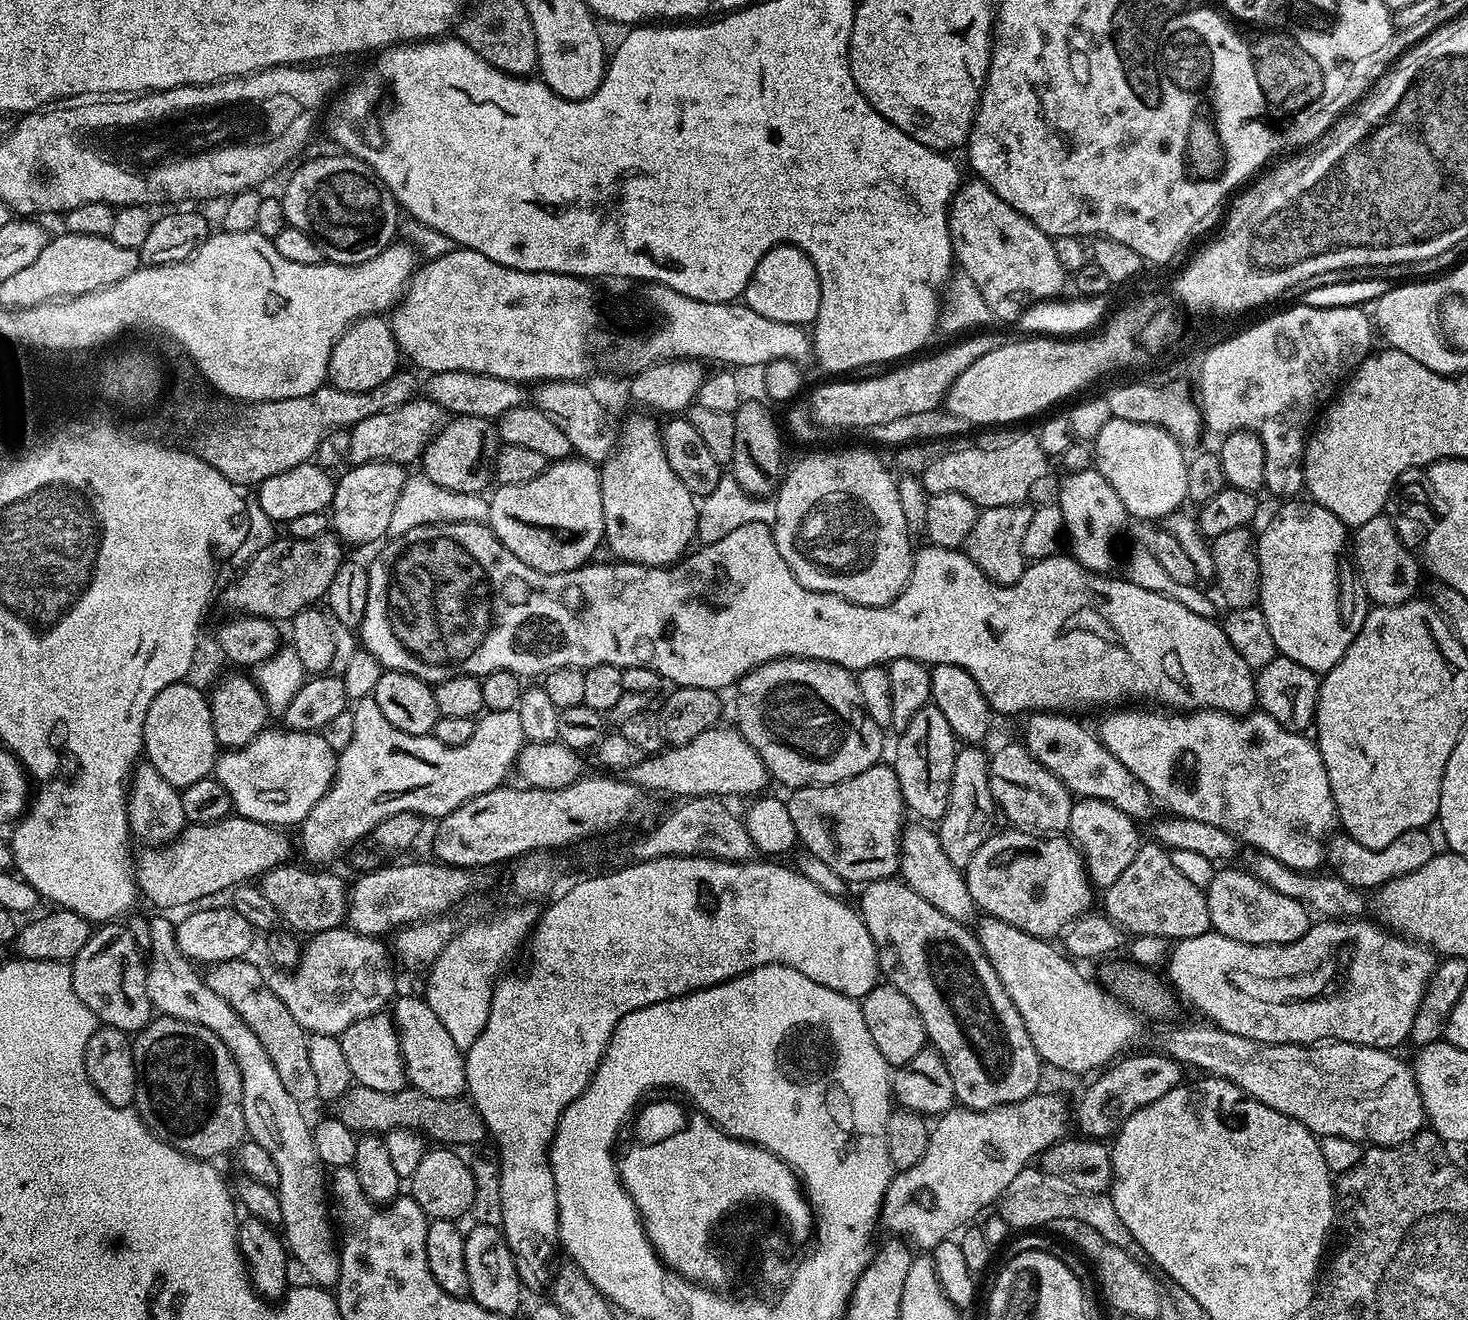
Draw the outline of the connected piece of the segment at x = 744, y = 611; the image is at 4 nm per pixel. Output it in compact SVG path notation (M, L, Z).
M450 522L449 524L418 526L414 530L406 530L406 534L391 537L384 546L385 548L373 558L372 564L367 565L366 614L358 629L359 643L365 651L372 653L381 669L414 674L414 678L420 678L433 686L455 676L482 678L486 674L498 670L513 672L515 676L521 678L527 678L527 676L540 678L544 673L562 666L586 669L599 664L609 664L619 668L633 668L634 666L649 668L657 672L667 683L669 680L669 685L677 688L694 686L695 688L725 690L724 688L731 689L739 684L740 679L750 670L785 656L801 656L807 660L825 660L849 670L859 670L875 664L887 665L898 658L910 658L929 666L938 664L960 666L970 674L971 678L974 678L975 682L978 682L978 687L985 695L991 711L996 714L1005 712L1008 716L1016 716L1019 712L1024 712L1023 714L1034 712L1068 714L1073 711L1071 708L1104 710L1109 706L1120 706L1128 702L1124 700L1151 702L1153 705L1163 706L1168 710L1214 708L1218 712L1231 712L1234 716L1247 716L1258 704L1253 669L1248 668L1246 662L1242 662L1238 650L1234 650L1234 646L1230 646L1230 638L1226 638L1223 627L1216 620L1201 618L1191 610L1186 610L1186 606L1182 606L1182 602L1174 602L1174 598L1154 594L1154 590L1142 590L1142 586L1134 586L1127 578L1111 580L1113 578L1111 575L1086 570L1068 554L1057 554L1041 560L1033 560L1025 567L1019 582L1001 586L990 578L986 578L986 574L982 574L982 570L978 570L978 566L974 566L974 562L964 555L963 551L955 548L924 546L921 552L919 549L915 553L912 561L912 573L907 586L900 593L900 597L890 601L882 608L871 608L855 604L841 596L815 592L802 586L798 582L798 578L794 578L790 566L786 566L786 562L778 554L778 546L776 539L772 536L771 527L762 522L748 522L744 526L739 526L726 537L713 544L697 547L696 553L693 551L691 554L685 555L679 562L663 568L646 568L643 564L627 562L611 562L612 564L589 562L569 572L546 574L542 570L534 570L530 566L526 566L526 562L522 562L522 558L514 558L514 554L510 554L510 550L506 550L506 546L493 534L487 523Z

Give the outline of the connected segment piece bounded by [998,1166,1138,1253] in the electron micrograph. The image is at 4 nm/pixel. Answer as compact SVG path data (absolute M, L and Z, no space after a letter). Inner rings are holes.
M1040 1166L1023 1168L1010 1182L998 1204L999 1215L1004 1217L1009 1229L1028 1228L1024 1230L1040 1230L1040 1227L1051 1226L1058 1218L1078 1218L1078 1222L1086 1222L1086 1226L1094 1226L1098 1234L1111 1247L1121 1248L1130 1253L1137 1251L1136 1239L1126 1230L1126 1222L1118 1218L1118 1210L1114 1210L1111 1195L1103 1192L1074 1192L1061 1185L1049 1172Z

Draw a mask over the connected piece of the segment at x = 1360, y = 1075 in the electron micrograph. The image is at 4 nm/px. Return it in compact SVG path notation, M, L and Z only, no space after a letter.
M1208 1022L1186 1024L1176 1028L1164 1040L1163 1055L1189 1069L1201 1068L1201 1073L1229 1080L1247 1096L1286 1114L1306 1126L1317 1138L1341 1136L1364 1146L1393 1148L1413 1140L1426 1124L1420 1091L1411 1067L1391 1051L1357 1044L1317 1042L1315 1044L1263 1044L1249 1037L1230 1034Z

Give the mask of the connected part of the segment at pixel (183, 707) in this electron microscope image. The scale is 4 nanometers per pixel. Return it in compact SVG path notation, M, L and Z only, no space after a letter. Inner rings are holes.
M181 682L166 686L166 690L162 690L162 694L158 694L154 698L154 702L150 702L150 710L146 710L146 722L144 723L143 755L146 757L147 763L152 764L154 770L158 770L158 774L162 774L162 778L166 778L166 782L170 782L170 786L181 790L202 778L212 776L218 755L209 697L205 693L203 696L194 685L188 683Z

